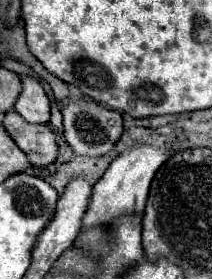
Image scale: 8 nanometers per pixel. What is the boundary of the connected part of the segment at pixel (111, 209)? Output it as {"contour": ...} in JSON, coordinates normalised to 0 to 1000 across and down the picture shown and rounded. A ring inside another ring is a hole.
{"contour":[[[642,520],[585,541],[547,577],[519,584],[491,634],[434,670],[434,728],[415,728],[415,771],[396,771],[396,814],[415,814],[415,799],[472,799],[472,785],[547,785],[566,756],[660,756],[679,771],[708,656],[745,599],[792,563],[802,563],[792,534],[745,534],[708,520]]]}

